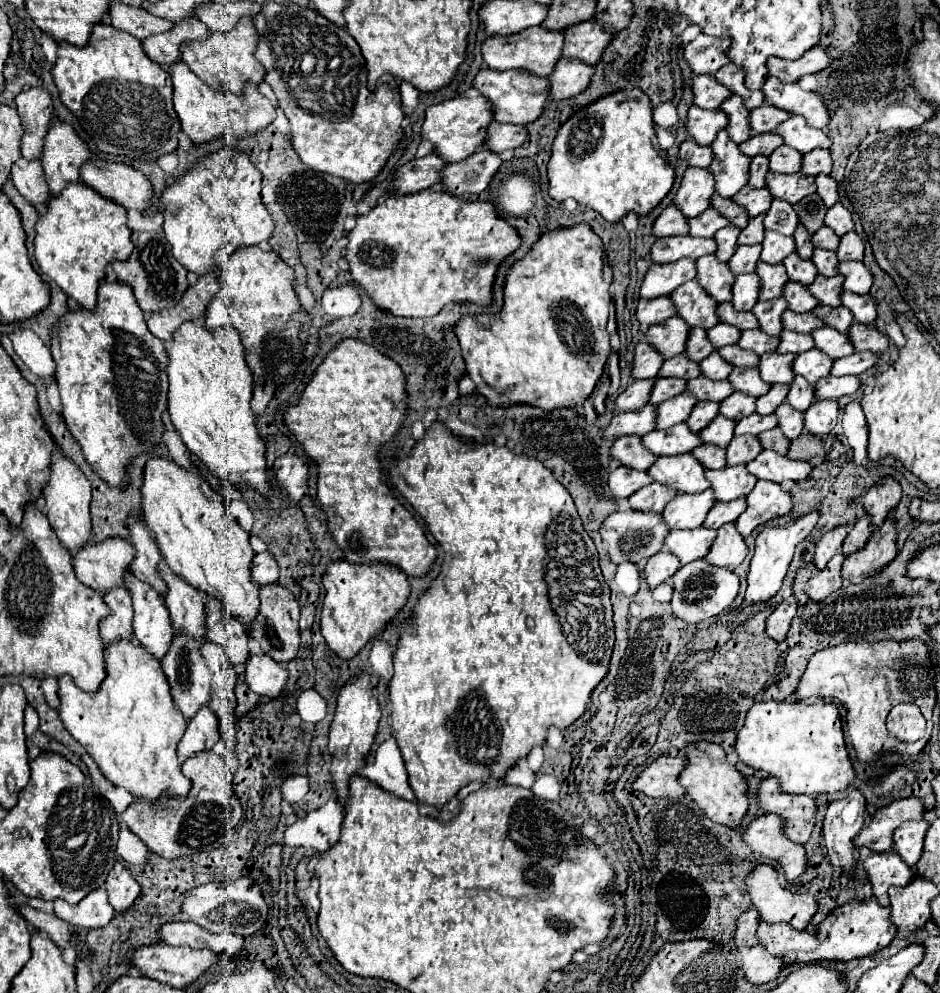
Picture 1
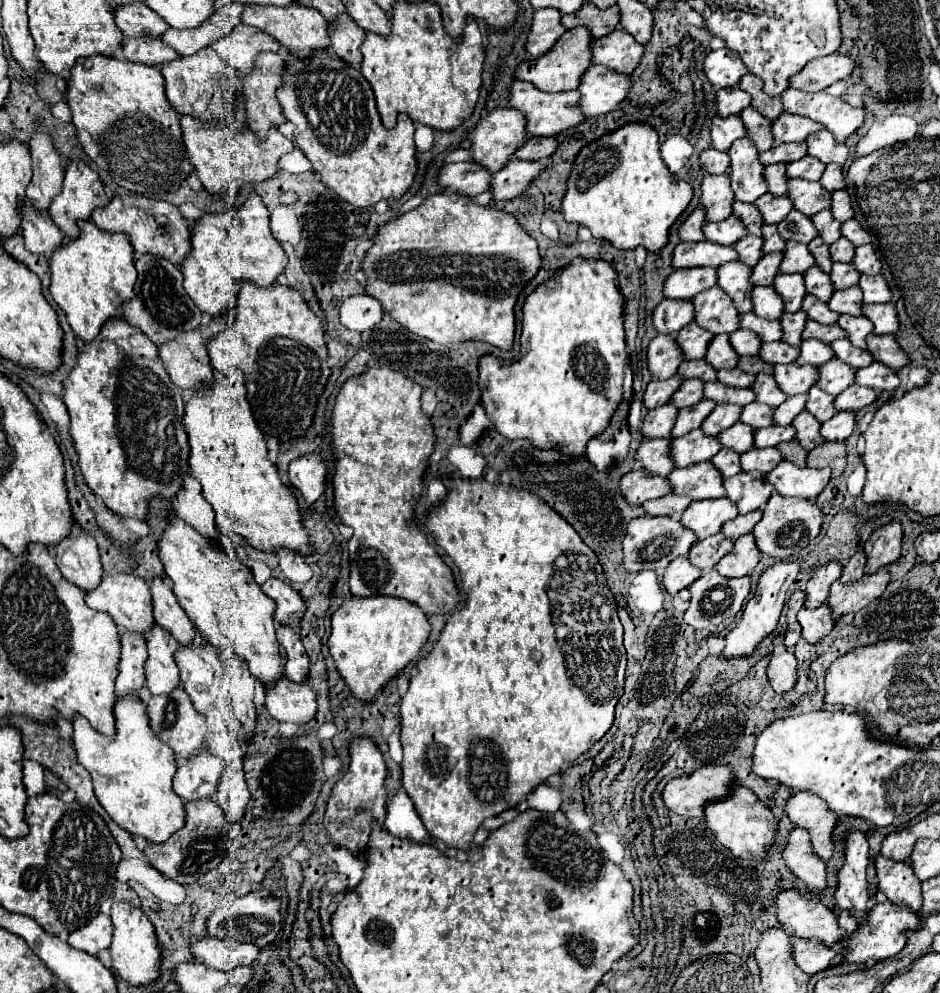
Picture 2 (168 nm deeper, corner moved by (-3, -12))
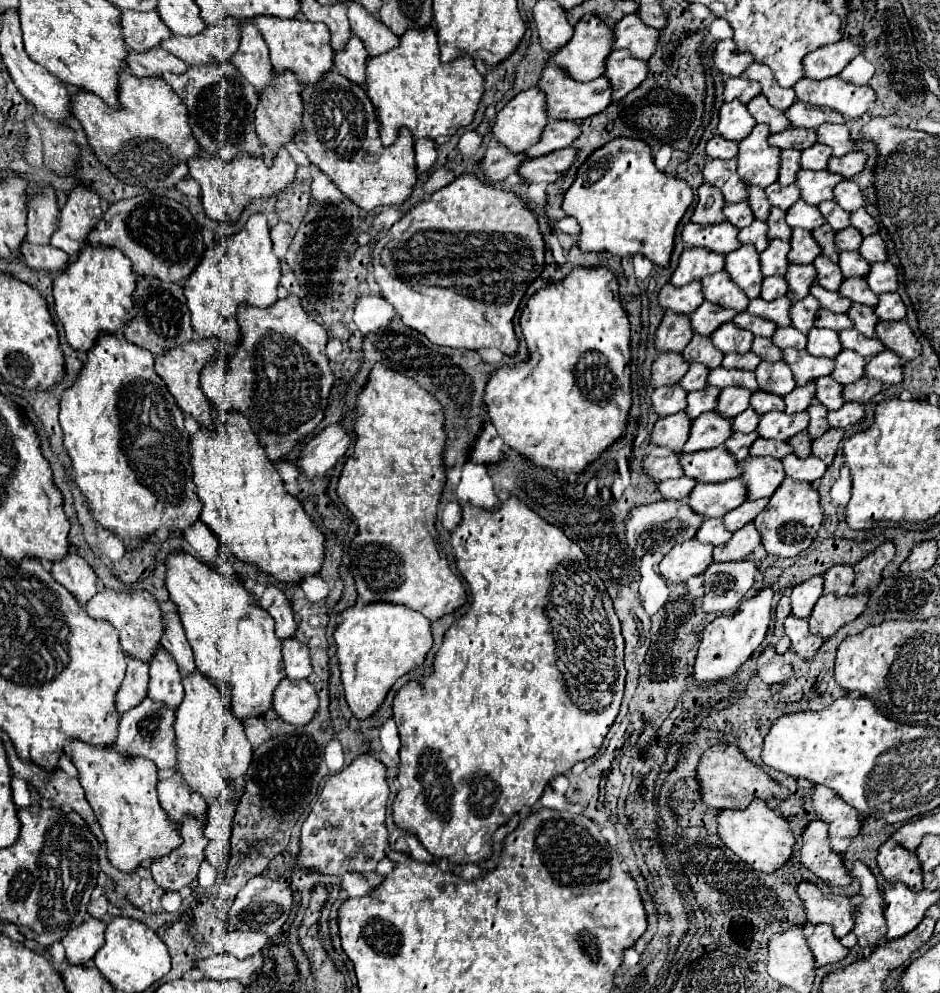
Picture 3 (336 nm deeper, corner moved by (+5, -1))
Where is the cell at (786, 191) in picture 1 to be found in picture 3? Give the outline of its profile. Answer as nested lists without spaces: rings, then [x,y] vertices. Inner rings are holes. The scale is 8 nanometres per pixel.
[[[800,169],[796,175],[796,187],[800,189],[800,197],[808,205],[818,205],[820,201],[832,199],[832,189],[834,185],[842,181],[842,177],[836,177],[832,173],[824,171],[804,171]]]

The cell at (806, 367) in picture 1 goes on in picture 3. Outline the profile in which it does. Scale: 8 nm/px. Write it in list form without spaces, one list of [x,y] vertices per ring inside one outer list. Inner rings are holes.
[[[842,349],[834,357],[834,371],[830,373],[830,377],[842,385],[852,383],[852,381],[864,377],[864,365],[866,365],[866,359],[862,355],[858,355],[856,351]]]

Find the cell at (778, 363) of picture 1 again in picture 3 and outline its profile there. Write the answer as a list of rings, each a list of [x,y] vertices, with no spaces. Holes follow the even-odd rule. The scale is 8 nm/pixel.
[[[784,349],[784,363],[792,369],[794,381],[798,387],[806,385],[808,381],[832,373],[832,359],[814,357],[808,351],[798,349]]]

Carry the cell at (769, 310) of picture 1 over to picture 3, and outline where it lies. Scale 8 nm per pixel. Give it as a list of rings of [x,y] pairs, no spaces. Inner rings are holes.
[[[804,297],[802,301],[794,303],[790,309],[790,321],[792,327],[796,327],[800,333],[808,333],[808,329],[812,327],[812,317],[816,315],[816,311],[820,309],[820,305],[816,305],[814,297]]]

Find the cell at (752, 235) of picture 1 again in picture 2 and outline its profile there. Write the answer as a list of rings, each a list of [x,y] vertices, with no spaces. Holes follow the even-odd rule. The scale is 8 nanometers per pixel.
[[[764,224],[762,232],[764,232],[764,234],[762,234],[762,236],[764,236],[764,254],[776,252],[776,250],[784,250],[786,242],[784,242],[784,238],[780,236],[780,232],[776,232],[776,226]]]

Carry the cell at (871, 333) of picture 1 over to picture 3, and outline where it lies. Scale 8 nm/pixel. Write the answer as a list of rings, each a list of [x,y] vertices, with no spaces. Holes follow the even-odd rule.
[[[878,321],[876,337],[884,343],[886,349],[894,351],[898,357],[910,361],[920,355],[920,343],[914,337],[912,329],[904,321]]]

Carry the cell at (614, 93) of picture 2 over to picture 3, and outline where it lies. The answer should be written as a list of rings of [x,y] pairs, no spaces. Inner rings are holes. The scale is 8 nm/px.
[[[612,51],[606,59],[606,69],[602,77],[610,81],[612,101],[620,101],[632,89],[636,89],[640,81],[644,81],[646,73],[646,61],[634,59],[628,51]]]

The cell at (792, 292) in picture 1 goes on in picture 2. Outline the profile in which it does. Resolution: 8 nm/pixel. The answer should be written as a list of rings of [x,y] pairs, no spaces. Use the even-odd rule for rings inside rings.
[[[808,294],[808,296],[804,298],[802,310],[804,310],[812,320],[816,320],[816,322],[820,322],[820,324],[836,324],[838,318],[840,318],[840,314],[832,312],[826,302],[816,300],[816,296],[812,296],[812,294]]]

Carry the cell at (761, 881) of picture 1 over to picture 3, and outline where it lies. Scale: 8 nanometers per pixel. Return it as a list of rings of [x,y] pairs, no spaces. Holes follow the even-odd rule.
[[[808,881],[798,883],[796,893],[806,909],[808,923],[828,923],[834,937],[844,937],[852,929],[852,901],[848,897],[824,893]]]

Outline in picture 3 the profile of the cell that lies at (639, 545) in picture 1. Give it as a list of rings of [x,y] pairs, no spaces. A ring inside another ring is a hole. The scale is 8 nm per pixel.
[[[656,501],[650,505],[636,505],[630,509],[630,519],[626,521],[626,543],[634,551],[634,557],[640,559],[646,553],[668,553],[674,545],[684,543],[696,535],[696,529],[702,525],[702,517],[692,513],[686,501]]]

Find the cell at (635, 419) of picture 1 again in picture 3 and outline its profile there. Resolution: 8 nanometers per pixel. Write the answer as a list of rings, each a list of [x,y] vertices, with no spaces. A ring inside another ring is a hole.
[[[670,385],[670,387],[660,387],[652,393],[652,407],[654,413],[658,417],[666,417],[666,415],[674,415],[684,411],[684,397],[688,393],[684,393],[684,389],[680,389],[680,385]]]

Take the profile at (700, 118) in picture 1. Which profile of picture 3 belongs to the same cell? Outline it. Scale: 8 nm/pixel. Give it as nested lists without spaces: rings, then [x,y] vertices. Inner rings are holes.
[[[740,101],[722,103],[718,117],[720,117],[718,135],[726,137],[728,141],[740,141],[756,125],[754,117],[748,113],[746,105],[740,103]]]

